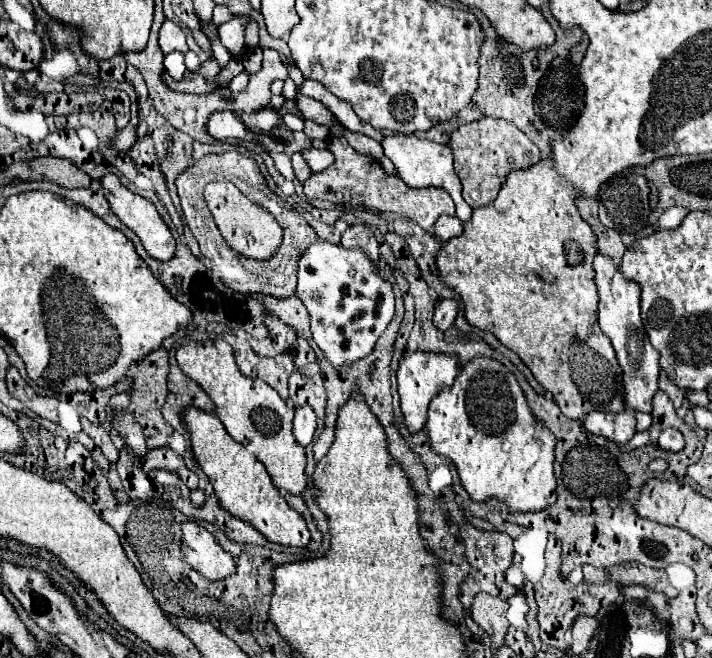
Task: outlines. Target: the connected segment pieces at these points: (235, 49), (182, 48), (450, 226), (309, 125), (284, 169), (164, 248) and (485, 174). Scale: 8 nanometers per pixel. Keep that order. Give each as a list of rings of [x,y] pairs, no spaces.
[[[244,14],[244,16],[230,18],[226,24],[218,28],[220,40],[230,50],[230,54],[240,54],[242,48],[245,48],[244,31],[248,22],[250,22],[250,16]]]
[[[162,24],[160,28],[160,48],[164,54],[170,54],[174,50],[186,54],[188,46],[186,46],[186,34],[178,24]]]
[[[440,216],[434,224],[434,236],[442,242],[460,236],[460,232],[462,232],[462,222],[456,216]]]
[[[306,120],[306,122],[304,122],[304,134],[306,134],[310,140],[314,140],[314,138],[326,140],[328,134],[330,134],[330,130],[328,130],[328,126],[322,126],[322,124],[316,124],[316,122],[312,122],[312,120]]]
[[[282,152],[270,153],[270,156],[274,161],[275,167],[286,178],[286,180],[293,180],[296,178],[288,155]]]
[[[108,172],[108,174],[100,180],[100,184],[102,184],[102,192],[104,192],[104,196],[106,196],[108,204],[110,204],[110,212],[116,214],[116,216],[120,218],[120,222],[122,222],[124,226],[128,226],[128,228],[140,238],[144,250],[146,250],[154,260],[170,260],[170,258],[174,256],[176,242],[174,242],[168,226],[166,226],[164,220],[160,218],[160,214],[156,212],[154,204],[152,204],[150,200],[146,200],[146,198],[130,192],[128,188],[124,188],[124,186],[120,184],[120,180],[118,180],[116,174],[110,174],[110,172]]]
[[[482,118],[478,122],[462,124],[452,132],[450,148],[454,154],[454,170],[462,182],[462,196],[470,208],[490,204],[498,196],[504,174],[516,168],[528,168],[528,164],[540,160],[538,146],[512,122],[502,118]]]

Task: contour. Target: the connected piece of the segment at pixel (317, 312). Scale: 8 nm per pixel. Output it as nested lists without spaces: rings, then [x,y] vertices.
[[[322,240],[300,258],[296,296],[310,314],[310,332],[316,346],[334,368],[352,366],[368,356],[394,316],[392,286],[378,276],[368,256],[358,248],[344,250]]]

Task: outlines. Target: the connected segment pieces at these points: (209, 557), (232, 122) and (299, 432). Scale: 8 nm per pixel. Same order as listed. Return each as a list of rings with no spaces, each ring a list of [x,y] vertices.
[[[192,520],[182,524],[180,550],[186,564],[208,580],[220,580],[236,570],[234,558],[220,544],[216,544],[208,530]]]
[[[214,112],[208,120],[206,120],[206,132],[214,138],[214,140],[226,140],[226,138],[250,138],[252,134],[248,134],[246,126],[232,114],[232,112]]]
[[[300,406],[296,408],[296,416],[294,416],[294,440],[300,446],[308,446],[314,438],[314,430],[316,430],[316,414],[310,406]]]

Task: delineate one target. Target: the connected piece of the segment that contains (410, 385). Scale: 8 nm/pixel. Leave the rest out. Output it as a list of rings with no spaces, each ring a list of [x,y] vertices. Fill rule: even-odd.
[[[406,352],[400,360],[396,378],[398,378],[398,394],[400,394],[400,410],[404,416],[404,424],[410,434],[416,434],[424,428],[426,410],[434,396],[438,396],[444,388],[454,384],[458,374],[456,356],[436,356],[432,352]]]

